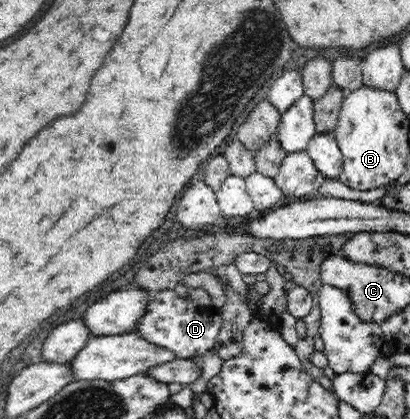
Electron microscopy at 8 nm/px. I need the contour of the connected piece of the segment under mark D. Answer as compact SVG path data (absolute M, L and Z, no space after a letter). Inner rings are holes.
M148 291L149 305L133 332L147 338L155 345L175 352L177 358L192 358L214 349L222 321L219 308L195 304L191 298L179 297L175 291Z

